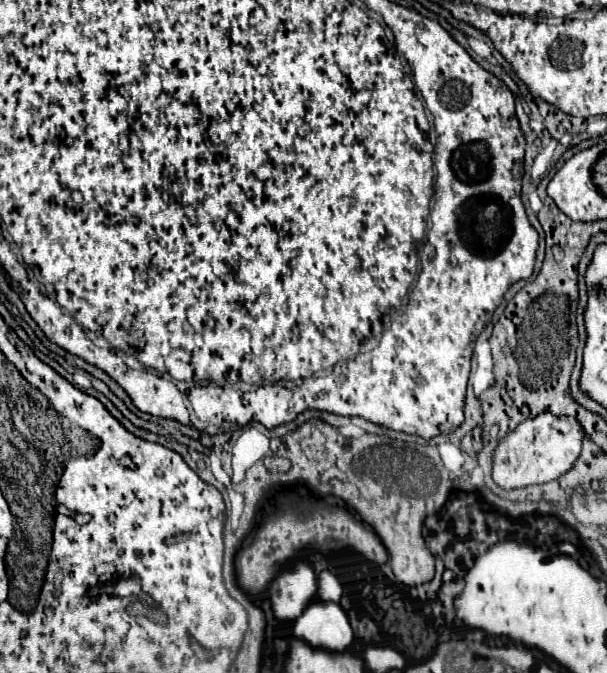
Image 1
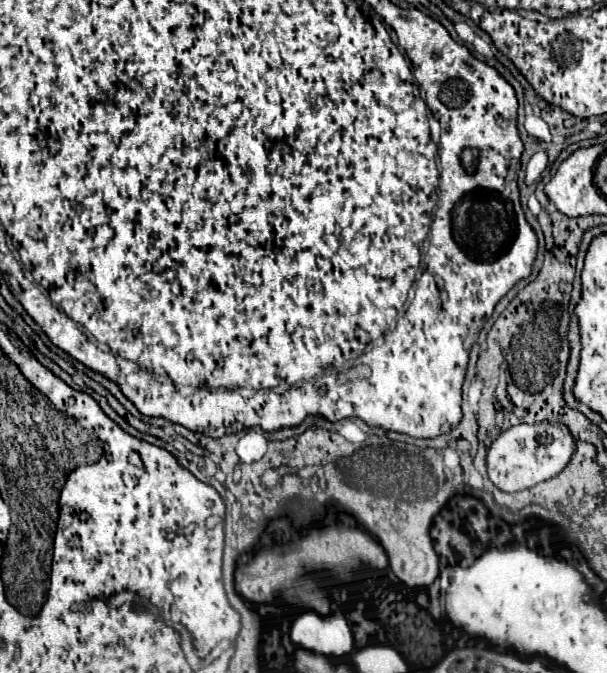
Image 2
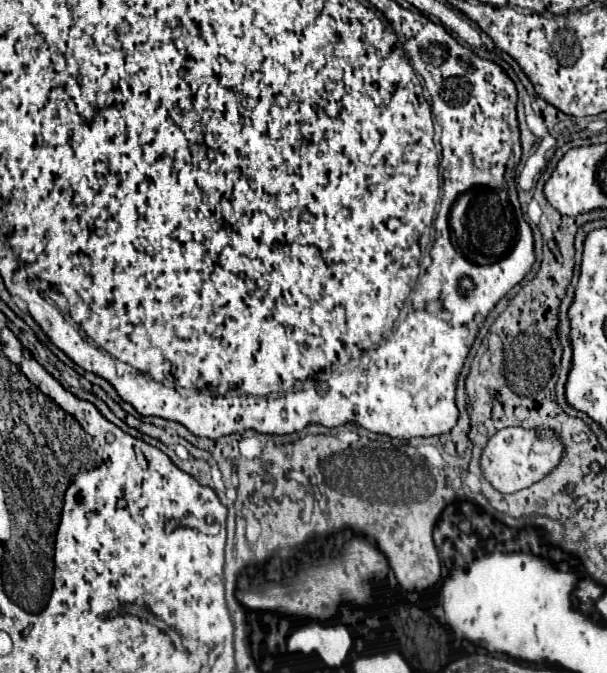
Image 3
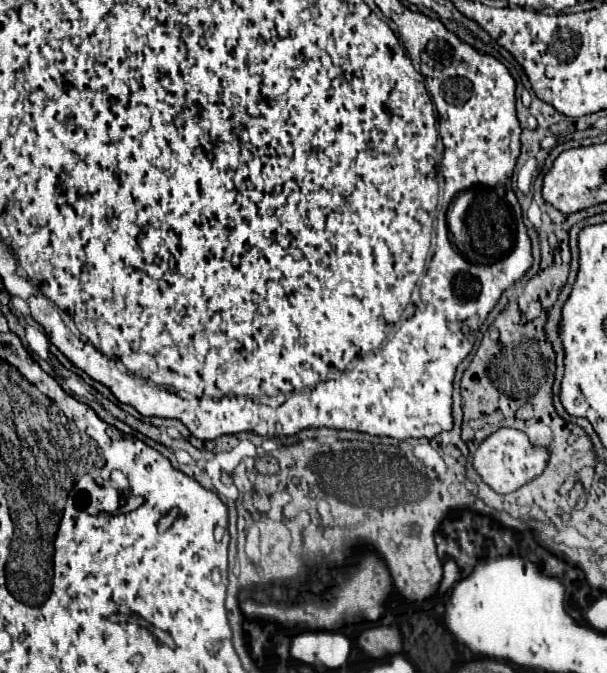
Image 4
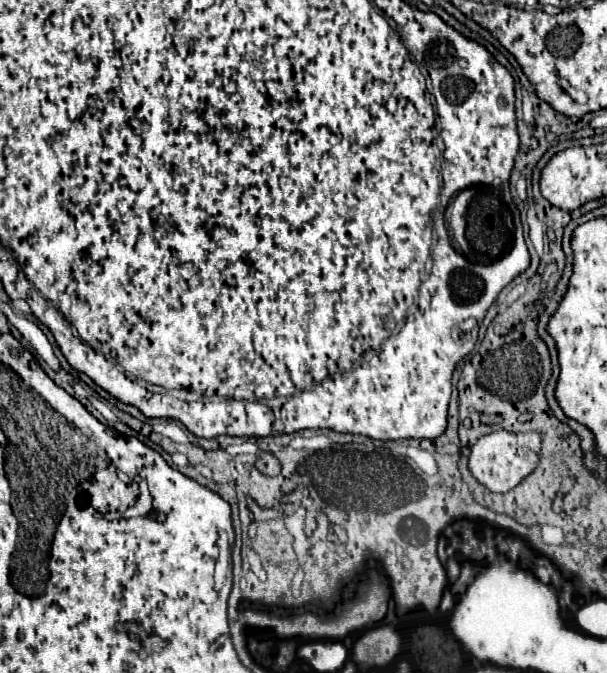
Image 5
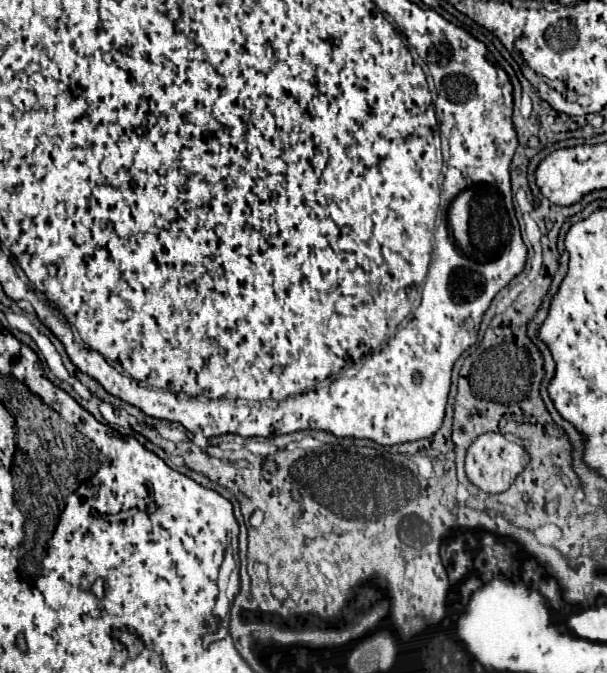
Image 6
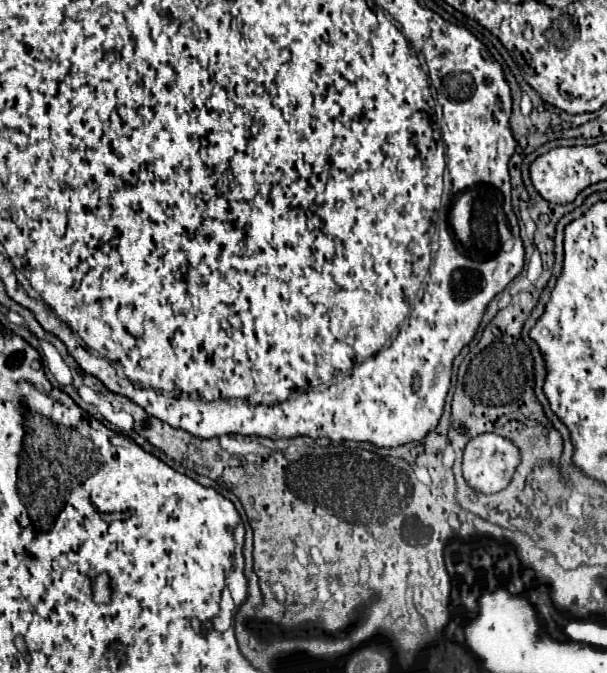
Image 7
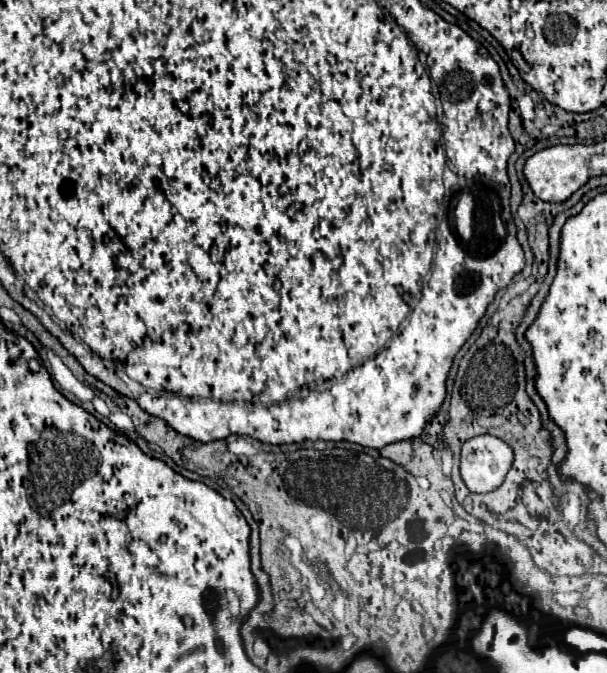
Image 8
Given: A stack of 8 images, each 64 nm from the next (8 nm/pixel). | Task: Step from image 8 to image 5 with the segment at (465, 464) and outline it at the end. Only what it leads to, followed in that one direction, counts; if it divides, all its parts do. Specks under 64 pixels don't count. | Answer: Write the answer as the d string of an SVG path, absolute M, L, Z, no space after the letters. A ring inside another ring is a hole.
M498 430L492 434L482 436L470 452L470 472L474 474L474 478L484 484L490 492L508 492L514 486L518 486L528 474L532 474L536 470L536 464L540 462L540 456L534 454L530 448L526 446L518 446L516 444L516 434L508 432L508 430Z

